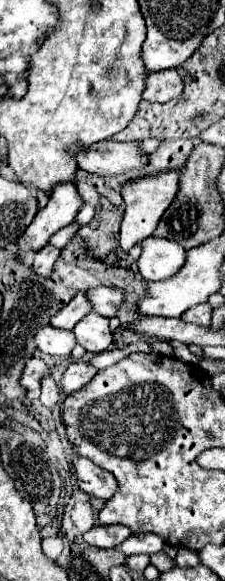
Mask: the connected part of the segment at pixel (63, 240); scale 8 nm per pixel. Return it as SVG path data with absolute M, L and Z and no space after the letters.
M70 223L68 227L62 227L60 231L56 231L56 233L52 235L50 243L54 243L56 247L60 247L60 249L62 249L62 247L64 247L64 245L66 245L74 235L76 235L76 231L78 231L78 229L80 229L80 225L78 225L78 223Z

